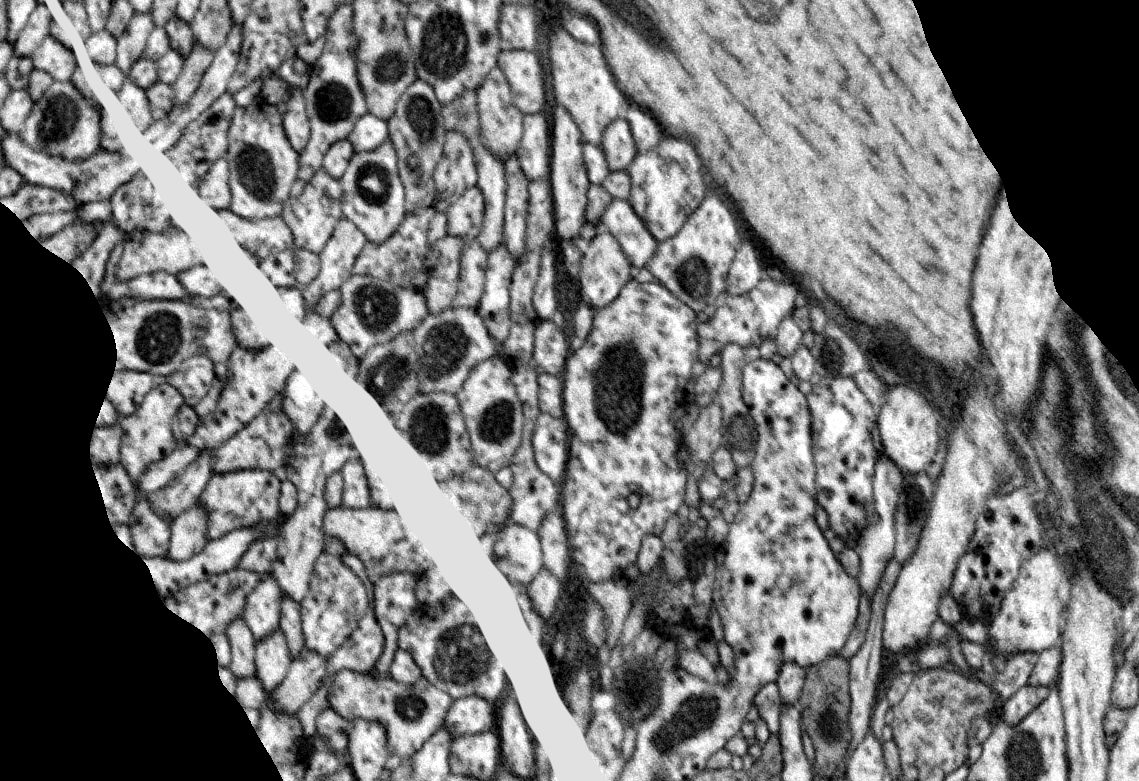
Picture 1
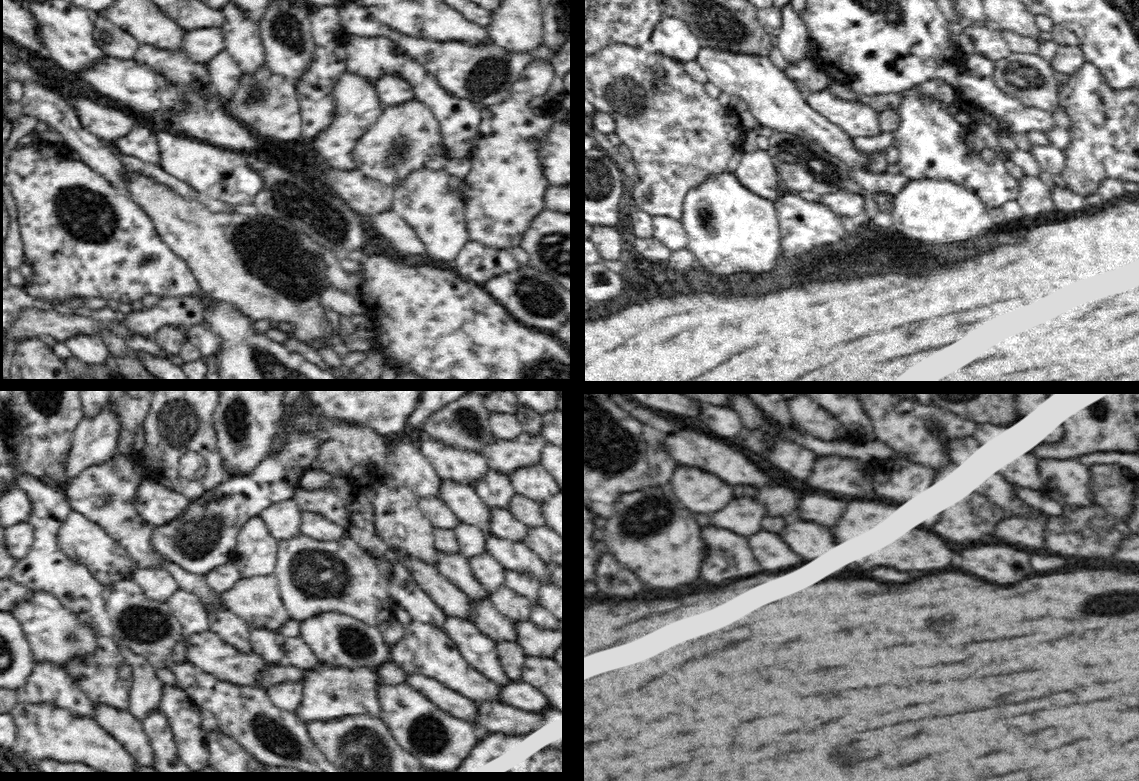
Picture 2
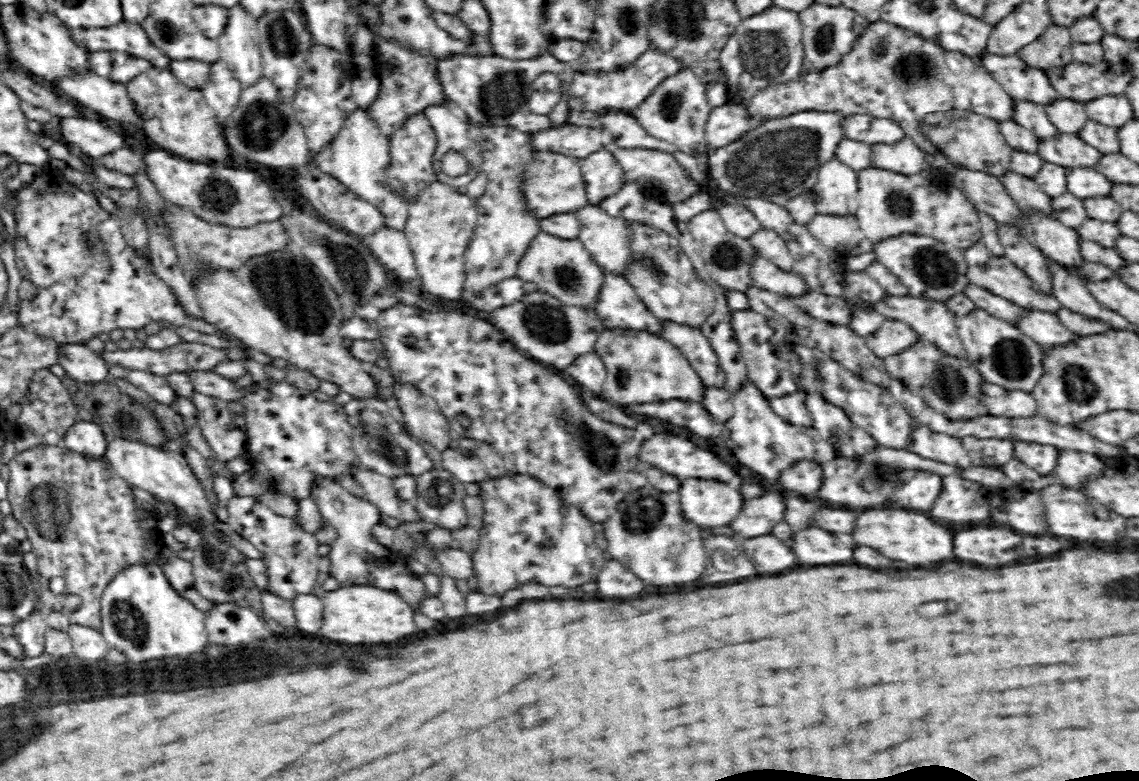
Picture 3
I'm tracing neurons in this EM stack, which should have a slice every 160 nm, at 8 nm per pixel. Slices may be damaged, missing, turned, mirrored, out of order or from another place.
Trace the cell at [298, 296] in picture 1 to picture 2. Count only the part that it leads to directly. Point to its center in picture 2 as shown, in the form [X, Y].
[157, 504]

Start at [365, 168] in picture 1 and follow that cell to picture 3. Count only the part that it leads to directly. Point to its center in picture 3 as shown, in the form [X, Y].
[766, 275]

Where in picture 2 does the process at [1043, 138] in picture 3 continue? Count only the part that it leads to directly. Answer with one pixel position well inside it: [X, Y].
[465, 503]

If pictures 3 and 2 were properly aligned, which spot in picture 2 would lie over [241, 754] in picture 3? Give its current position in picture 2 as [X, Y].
[820, 344]

